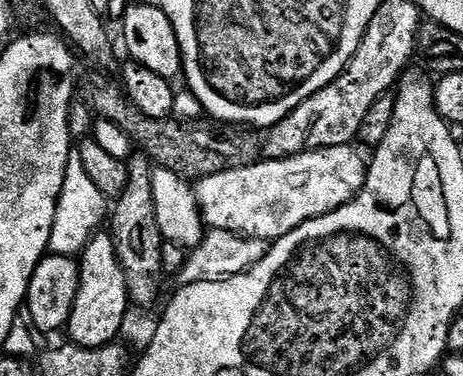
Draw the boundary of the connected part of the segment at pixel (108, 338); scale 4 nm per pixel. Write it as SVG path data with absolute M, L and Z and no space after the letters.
M97 232L84 248L79 264L79 291L67 321L66 333L71 333L70 341L87 350L96 350L112 345L127 318L127 281L115 251L115 242L110 233Z

